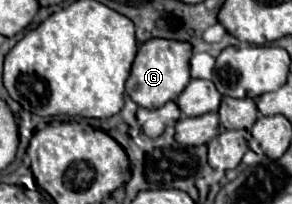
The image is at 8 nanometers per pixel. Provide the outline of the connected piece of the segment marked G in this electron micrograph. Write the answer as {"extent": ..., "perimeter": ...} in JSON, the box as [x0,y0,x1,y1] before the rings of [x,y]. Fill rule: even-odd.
{"extent":[127,38,191,108],"perimeter":[[[151,38],[139,44],[137,58],[133,62],[131,76],[127,80],[127,94],[133,102],[143,108],[161,108],[169,100],[177,100],[179,94],[189,84],[189,60],[191,60],[191,46],[187,42],[167,40],[167,38]]]}

